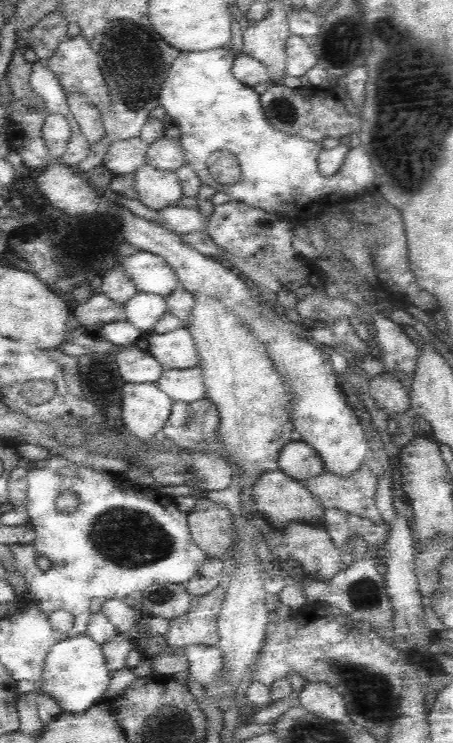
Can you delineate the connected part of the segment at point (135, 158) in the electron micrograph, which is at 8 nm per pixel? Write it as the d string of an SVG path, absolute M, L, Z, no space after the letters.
M139 136L115 140L103 160L113 176L134 174L144 163L149 144Z

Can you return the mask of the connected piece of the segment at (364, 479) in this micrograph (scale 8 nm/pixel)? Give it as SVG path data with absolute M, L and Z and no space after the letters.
M366 464L348 477L340 477L325 470L304 484L321 500L324 509L338 508L368 518L376 525L384 522L375 503L378 478Z

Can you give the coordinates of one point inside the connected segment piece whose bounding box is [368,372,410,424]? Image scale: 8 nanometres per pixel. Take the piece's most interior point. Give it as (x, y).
(388, 392)

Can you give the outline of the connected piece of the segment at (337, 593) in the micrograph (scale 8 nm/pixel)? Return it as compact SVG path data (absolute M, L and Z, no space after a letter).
M368 552L359 561L356 560L341 568L332 580L318 582L318 580L306 578L301 583L301 588L308 601L328 602L330 606L340 608L341 615L347 616L350 621L359 621L361 624L370 622L371 630L378 632L392 629L394 616L392 603L387 595L386 580L378 573L376 565L376 555Z

